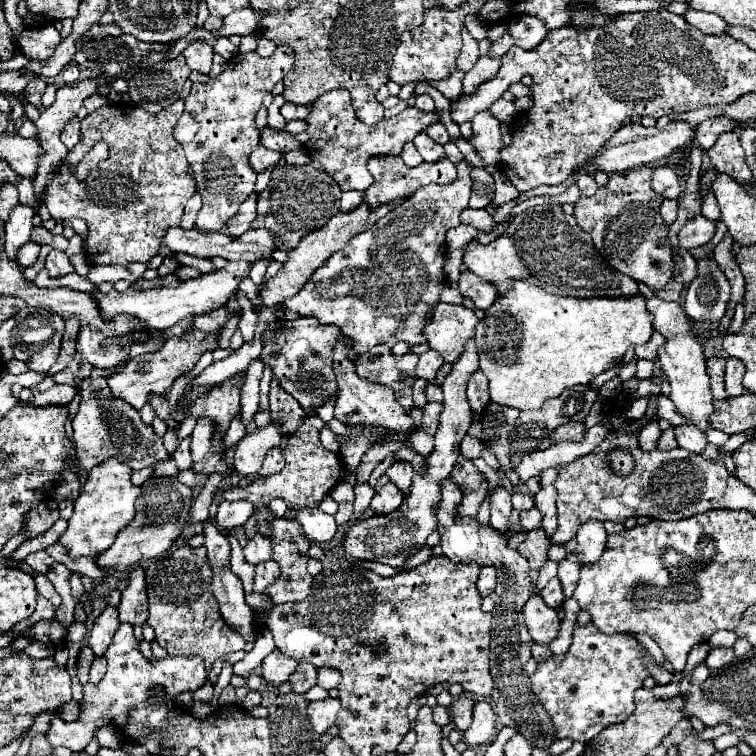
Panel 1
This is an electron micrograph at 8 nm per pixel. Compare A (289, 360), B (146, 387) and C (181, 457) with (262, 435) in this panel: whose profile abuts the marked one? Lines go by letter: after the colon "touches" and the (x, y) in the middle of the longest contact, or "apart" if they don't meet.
A: apart
B: apart
C: apart

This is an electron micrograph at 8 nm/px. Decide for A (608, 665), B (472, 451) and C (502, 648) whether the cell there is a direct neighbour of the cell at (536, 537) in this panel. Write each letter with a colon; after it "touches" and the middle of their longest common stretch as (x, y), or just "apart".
A: apart
B: apart
C: touches (524, 557)

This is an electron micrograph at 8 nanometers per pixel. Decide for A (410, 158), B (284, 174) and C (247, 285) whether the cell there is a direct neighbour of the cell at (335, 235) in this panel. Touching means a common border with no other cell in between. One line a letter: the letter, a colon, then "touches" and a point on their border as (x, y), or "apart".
A: apart
B: touches (313, 229)
C: touches (258, 294)

